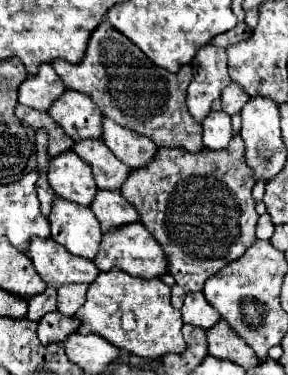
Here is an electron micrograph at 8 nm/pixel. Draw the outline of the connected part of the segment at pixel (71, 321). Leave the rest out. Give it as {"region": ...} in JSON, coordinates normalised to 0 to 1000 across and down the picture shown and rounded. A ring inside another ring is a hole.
{"region":[[[174,832],[132,859],[132,901],[146,923],[167,923],[181,912],[222,912],[229,896],[271,880],[271,869],[278,859],[264,848],[229,848],[201,832]]]}

